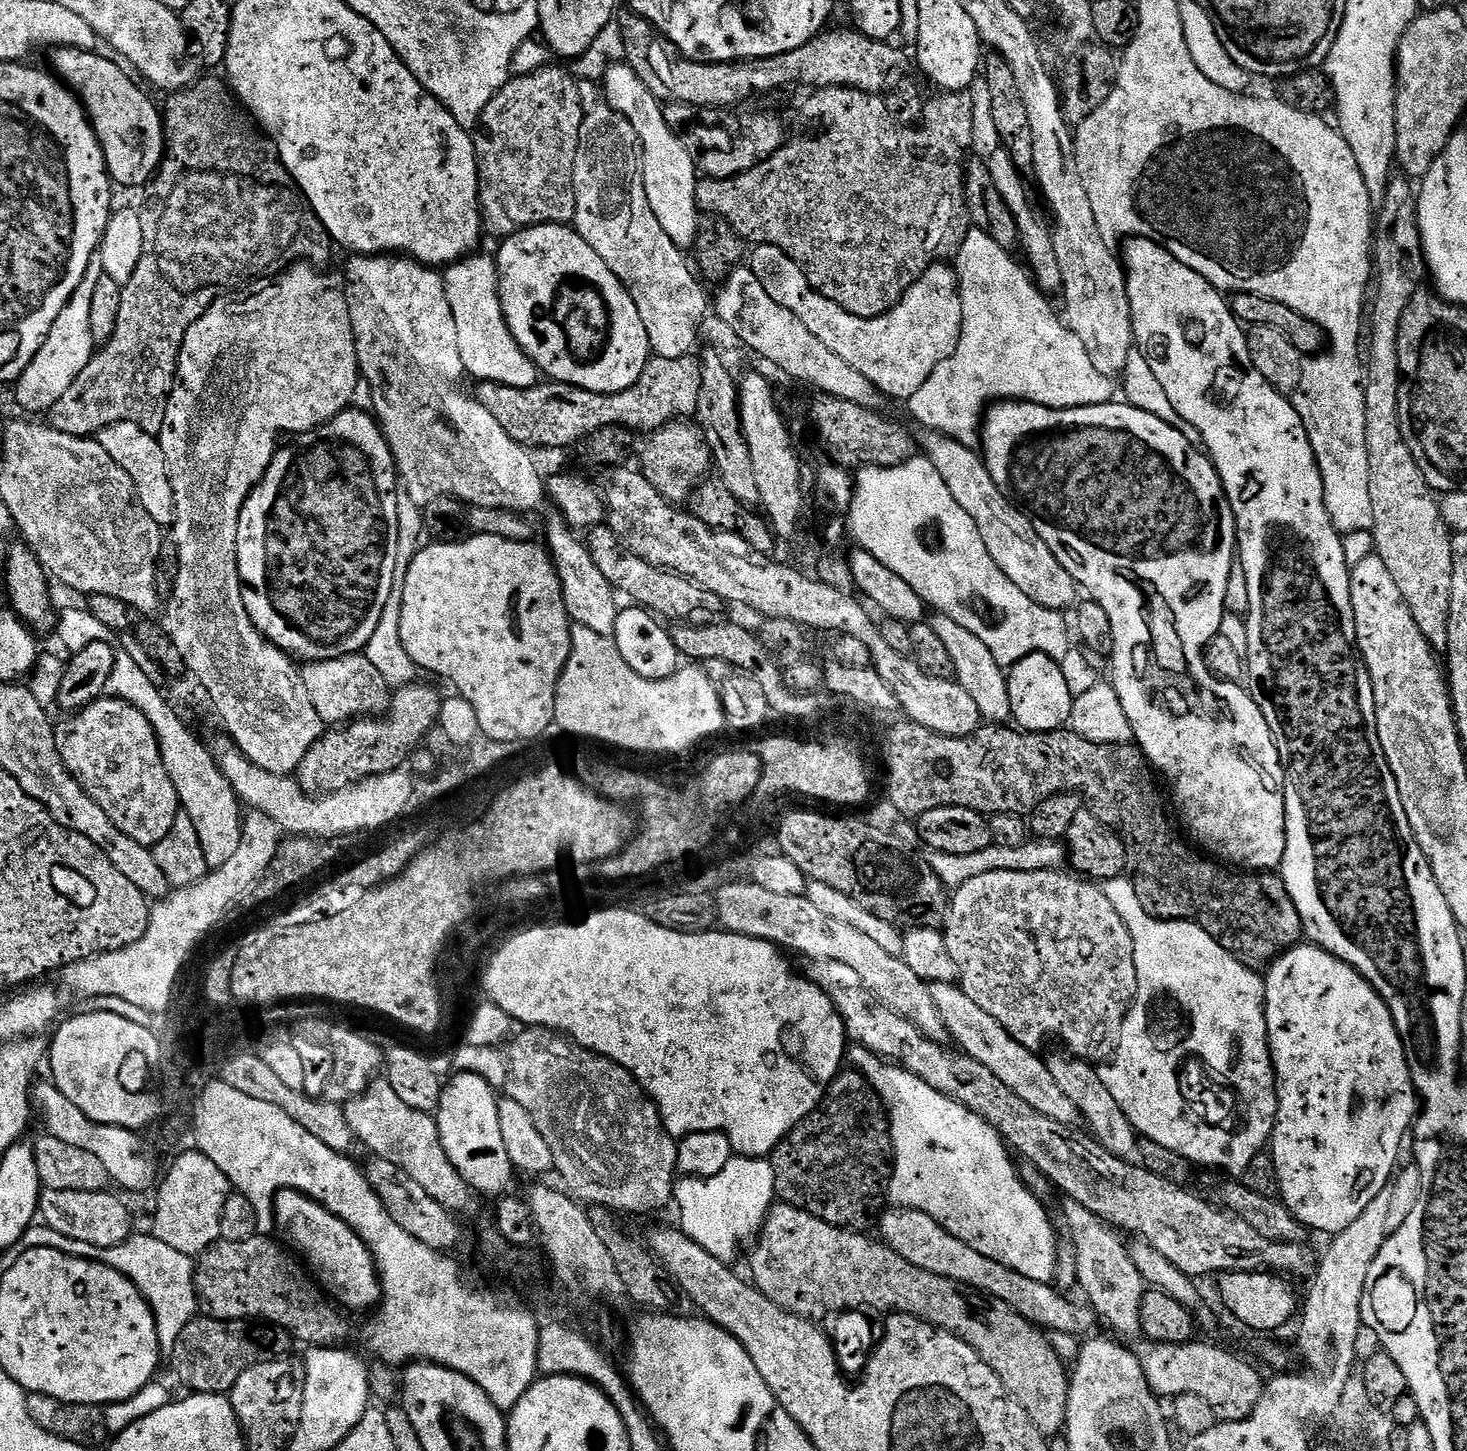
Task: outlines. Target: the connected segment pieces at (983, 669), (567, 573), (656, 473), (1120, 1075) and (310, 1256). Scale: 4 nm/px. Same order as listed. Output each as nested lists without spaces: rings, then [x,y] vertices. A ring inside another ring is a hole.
[[[939,614],[933,615],[933,617],[931,617],[930,623],[934,634],[938,634],[938,638],[942,638],[946,651],[950,654],[950,662],[954,662],[956,671],[954,679],[962,686],[962,690],[966,690],[966,694],[970,694],[970,698],[974,698],[981,717],[996,726],[1011,721],[1012,707],[1008,693],[1008,677],[1005,669],[994,658],[994,654],[990,654],[989,648],[975,634],[970,634],[970,630],[966,630],[966,626],[958,626],[958,622],[954,622],[954,618]]]
[[[556,518],[548,528],[548,544],[546,543],[547,551],[552,557],[552,565],[560,579],[568,619],[572,624],[581,624],[588,630],[594,630],[594,634],[611,637],[616,625],[618,593],[595,566],[587,543],[583,539],[576,540],[576,536],[577,533],[563,519]]]
[[[673,422],[651,433],[647,440],[642,471],[650,486],[654,486],[658,494],[662,494],[670,501],[687,501],[697,484],[709,475],[713,467],[712,452],[708,449],[708,443],[704,441],[703,432],[695,423]]]
[[[1127,875],[1114,877],[1112,880],[1103,881],[1102,884],[1106,898],[1110,898],[1110,906],[1114,906],[1114,910],[1118,910],[1118,914],[1122,918],[1122,922],[1126,922],[1126,926],[1130,930],[1130,938],[1134,942],[1134,966],[1140,964],[1140,974],[1138,976],[1138,984],[1152,984],[1152,988],[1168,988],[1168,992],[1172,992],[1172,996],[1176,996],[1176,1000],[1180,1000],[1180,1004],[1184,1004],[1184,1008],[1188,1008],[1188,1016],[1192,1016],[1192,1032],[1184,1032],[1184,1036],[1176,1036],[1176,1016],[1172,1016],[1172,1020],[1168,1020],[1168,1016],[1164,1016],[1164,1020],[1152,1020],[1152,1016],[1156,1016],[1156,1012],[1144,1012],[1144,1008],[1129,1008],[1128,1017],[1124,1020],[1128,1023],[1128,1032],[1132,1032],[1132,1048],[1144,1048],[1144,1052],[1132,1052],[1132,1056],[1120,1056],[1120,1064],[1112,1064],[1112,1072],[1108,1072],[1108,1076],[1100,1076],[1102,1080],[1108,1080],[1106,1090],[1110,1090],[1110,1094],[1114,1094],[1114,1102],[1118,1102],[1118,1106],[1122,1106],[1122,1114],[1126,1114],[1126,1118],[1131,1122],[1132,1127],[1143,1139],[1158,1142],[1158,1146],[1166,1146],[1168,1152],[1178,1154],[1182,1159],[1191,1162],[1193,1165],[1205,1164],[1208,1168],[1225,1168],[1226,1171],[1232,1172],[1228,1174],[1240,1174],[1236,1172],[1249,1171],[1253,1164],[1249,1162],[1248,1156],[1254,1156],[1254,1152],[1258,1157],[1269,1147],[1272,1138],[1272,1127],[1276,1125],[1276,1115],[1278,1114],[1278,1098],[1276,1097],[1276,1071],[1272,1065],[1272,1055],[1270,1054],[1270,1046],[1268,1045],[1268,1031],[1266,1030],[1266,1014],[1264,1013],[1264,976],[1257,969],[1248,968],[1242,962],[1238,962],[1229,952],[1220,945],[1206,930],[1202,930],[1196,924],[1189,924],[1187,920],[1159,920],[1158,923],[1152,924],[1155,918],[1148,916],[1138,902],[1138,898],[1134,894],[1134,886],[1128,881]],[[1152,1036],[1156,1036],[1156,1040],[1164,1040],[1164,1044],[1152,1044],[1152,1048],[1156,1048],[1156,1052],[1160,1052],[1160,1056],[1148,1056],[1148,1040],[1152,1040]],[[1212,1080],[1224,1080],[1224,1088],[1208,1088],[1208,1084],[1212,1084]]]
[[[286,1188],[276,1194],[275,1214],[276,1228],[284,1231],[285,1238],[293,1245],[288,1244],[299,1253],[324,1292],[337,1305],[365,1313],[379,1305],[380,1274],[376,1271],[376,1262],[360,1235],[346,1226],[342,1218],[330,1214],[330,1210],[326,1210],[317,1200],[311,1200],[293,1188]]]

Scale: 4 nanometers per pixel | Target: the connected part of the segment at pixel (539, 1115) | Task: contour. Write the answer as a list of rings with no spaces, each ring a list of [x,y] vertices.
[[[531,1026],[517,1031],[511,1037],[506,1048],[506,1059],[508,1073],[506,1074],[503,1091],[506,1093],[507,1099],[520,1103],[526,1109],[526,1114],[530,1114],[530,1118],[534,1118],[534,1126],[538,1126],[538,1131],[541,1132],[542,1138],[546,1138],[546,1142],[550,1145],[550,1151],[554,1153],[555,1175],[558,1174],[564,1179],[565,1185],[563,1184],[563,1187],[575,1199],[588,1206],[611,1208],[617,1214],[623,1214],[623,1212],[656,1212],[659,1208],[664,1208],[667,1204],[669,1207],[673,1203],[674,1189],[678,1179],[676,1170],[676,1163],[678,1162],[676,1146],[678,1140],[677,1137],[671,1136],[666,1130],[666,1126],[660,1117],[660,1111],[656,1109],[656,1104],[644,1092],[642,1085],[632,1077],[630,1070],[618,1066],[618,1062],[614,1062],[610,1058],[599,1056],[597,1052],[586,1050],[581,1044],[574,1043],[573,1040],[560,1035],[558,1032],[552,1032],[548,1028],[534,1028]]]

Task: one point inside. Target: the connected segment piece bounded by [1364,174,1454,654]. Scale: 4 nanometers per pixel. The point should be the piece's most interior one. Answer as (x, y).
(1411, 537)

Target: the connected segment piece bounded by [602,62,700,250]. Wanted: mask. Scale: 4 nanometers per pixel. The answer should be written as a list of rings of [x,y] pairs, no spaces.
[[[626,62],[613,63],[602,79],[603,99],[620,116],[626,117],[639,134],[641,160],[643,162],[643,185],[647,202],[654,212],[666,236],[682,250],[691,249],[696,242],[700,225],[700,207],[696,201],[698,171],[688,154],[682,139],[665,120],[661,101],[638,78],[636,71]]]

